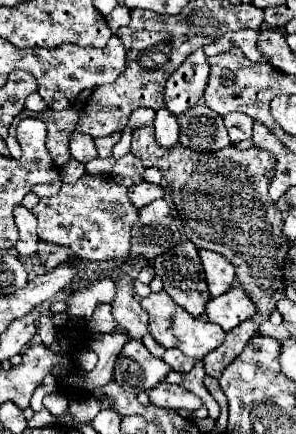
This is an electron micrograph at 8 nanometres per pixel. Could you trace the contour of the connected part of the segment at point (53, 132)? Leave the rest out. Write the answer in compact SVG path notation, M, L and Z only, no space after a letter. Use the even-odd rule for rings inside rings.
M19 113L19 121L25 117L37 117L47 125L47 149L55 165L65 165L69 155L69 137L77 127L79 113Z

